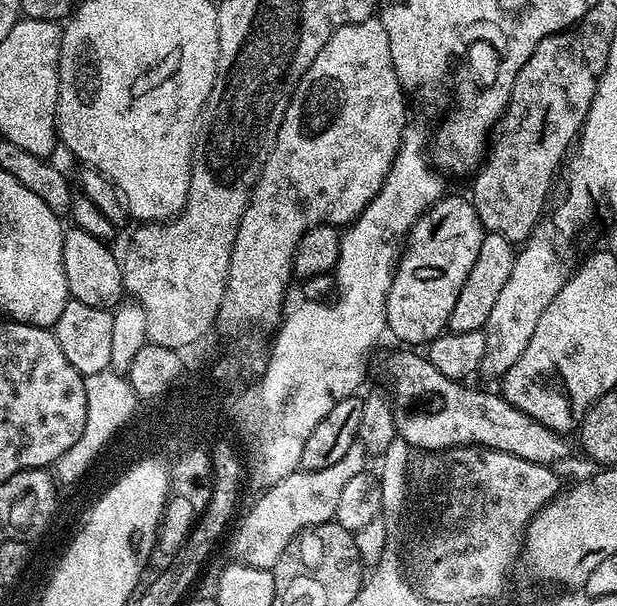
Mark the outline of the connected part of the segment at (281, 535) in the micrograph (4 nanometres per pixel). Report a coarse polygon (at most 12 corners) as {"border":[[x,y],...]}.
{"border":[[357,441],[327,469],[261,490],[231,532],[231,558],[275,567],[286,545],[335,520],[369,463]]}

